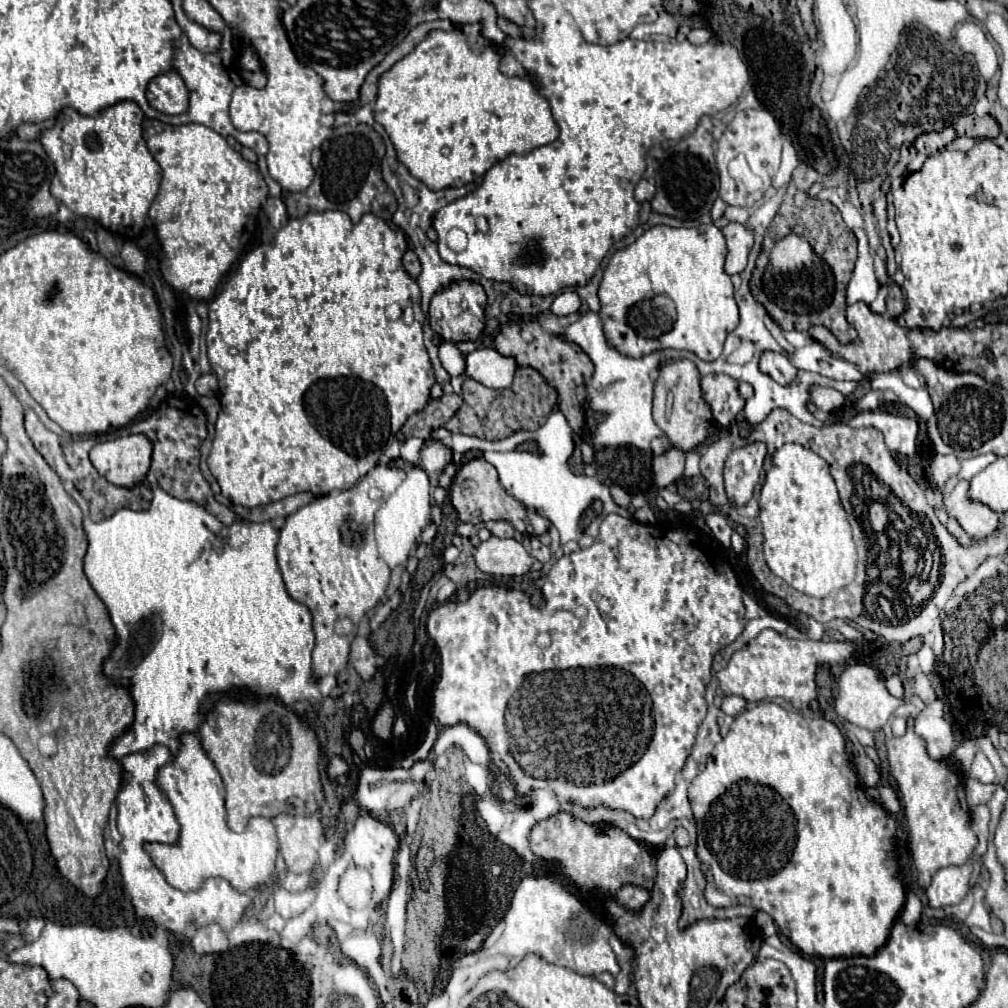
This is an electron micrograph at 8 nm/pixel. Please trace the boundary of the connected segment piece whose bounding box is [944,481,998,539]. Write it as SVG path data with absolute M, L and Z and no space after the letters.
M960 481L956 489L950 493L950 497L944 499L944 507L950 517L958 519L958 523L970 537L984 539L992 535L992 531L998 527L998 515L990 511L990 507L986 507L984 503L974 503L968 491L970 483Z

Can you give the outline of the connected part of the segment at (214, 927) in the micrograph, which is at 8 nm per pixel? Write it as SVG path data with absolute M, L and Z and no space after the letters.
M218 923L198 927L192 935L192 949L196 953L222 953L230 947L226 931Z

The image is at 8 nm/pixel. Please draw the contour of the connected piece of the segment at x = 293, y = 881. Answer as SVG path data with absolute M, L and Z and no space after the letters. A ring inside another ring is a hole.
M196 733L180 735L178 753L168 765L158 769L156 783L174 807L180 837L176 843L146 843L146 853L172 887L180 891L198 891L206 879L222 877L236 891L248 891L270 883L272 873L276 877L289 879L290 887L300 886L300 876L290 874L288 870L285 872L288 866L280 852L278 855L278 839L272 821L274 817L260 815L250 819L244 833L234 833L226 825L224 783L210 757L202 751ZM276 857L277 863L284 864L276 865L274 872Z

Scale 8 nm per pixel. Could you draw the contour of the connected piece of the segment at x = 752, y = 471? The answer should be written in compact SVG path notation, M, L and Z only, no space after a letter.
M752 443L732 451L730 459L726 459L724 479L726 479L726 495L732 507L742 507L752 499L752 491L754 485L758 483L764 457L766 457L766 445Z

